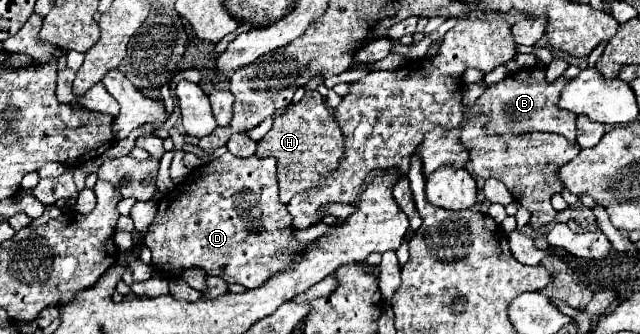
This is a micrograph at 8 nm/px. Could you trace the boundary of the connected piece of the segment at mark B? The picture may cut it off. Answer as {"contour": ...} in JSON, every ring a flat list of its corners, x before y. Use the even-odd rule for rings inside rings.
{"contour":[[538,67,510,73,508,81,500,81,500,85,486,89,474,107,466,107,464,119,470,119,470,117,484,113,490,117,486,131,496,131,496,133,546,131,546,133,558,133,558,135,566,137,568,141,576,141,576,115,558,109,560,89,566,83,568,83,568,79,564,79,564,77,560,77,556,83,548,83,546,71,538,69]]}

